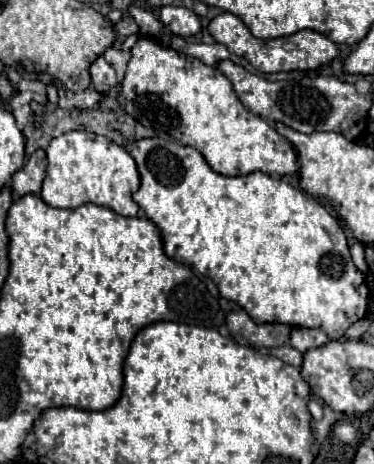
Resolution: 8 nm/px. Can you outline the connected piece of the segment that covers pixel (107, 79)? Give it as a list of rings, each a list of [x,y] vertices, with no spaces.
[[[99,56],[99,58],[91,64],[91,80],[93,80],[93,86],[97,88],[97,92],[101,92],[101,94],[109,92],[109,90],[117,84],[115,70],[113,70],[113,66],[109,66],[109,64],[105,62],[103,56]]]

